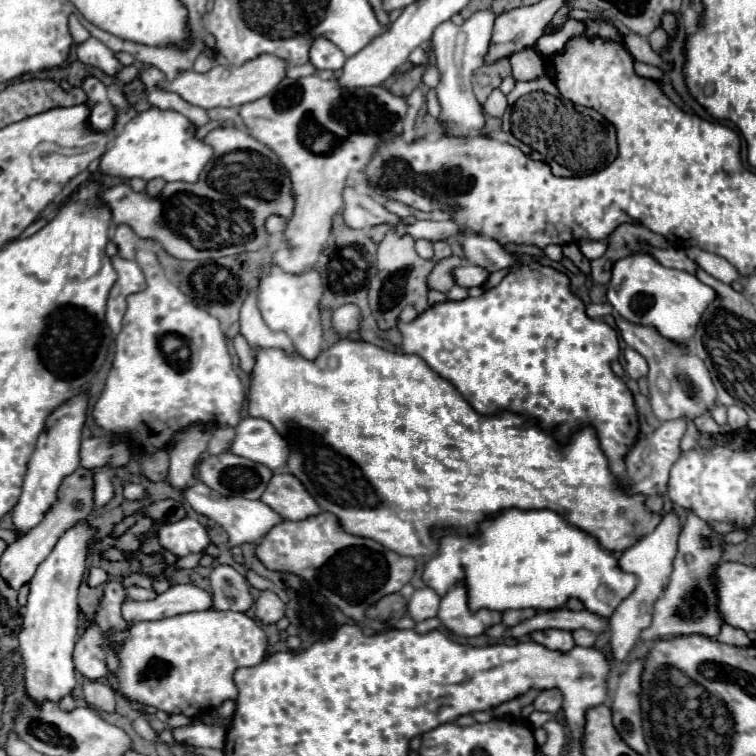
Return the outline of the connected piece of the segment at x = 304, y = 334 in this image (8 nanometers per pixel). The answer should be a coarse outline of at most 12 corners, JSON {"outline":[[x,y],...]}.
{"outline":[[271,266],[259,278],[259,310],[285,330],[299,356],[323,346],[321,280]]}

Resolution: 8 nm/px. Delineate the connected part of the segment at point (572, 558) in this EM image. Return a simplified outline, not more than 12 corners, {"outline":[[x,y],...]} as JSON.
{"outline":[[551,510],[443,530],[423,580],[469,608],[611,616],[635,574]]}

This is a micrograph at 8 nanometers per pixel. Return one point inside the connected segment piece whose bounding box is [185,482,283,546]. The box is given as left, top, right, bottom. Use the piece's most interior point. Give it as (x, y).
(245, 520)

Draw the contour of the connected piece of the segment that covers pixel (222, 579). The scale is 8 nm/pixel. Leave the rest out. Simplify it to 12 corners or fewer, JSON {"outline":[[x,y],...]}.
{"outline":[[231,566],[211,572],[215,610],[245,612],[249,582]]}

